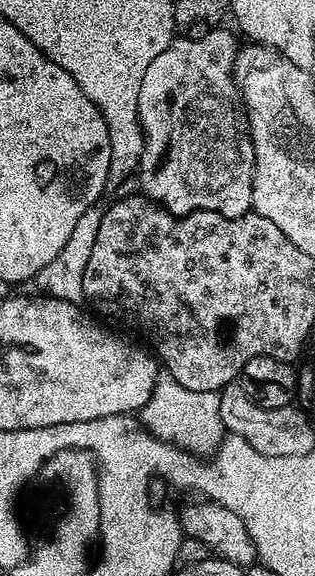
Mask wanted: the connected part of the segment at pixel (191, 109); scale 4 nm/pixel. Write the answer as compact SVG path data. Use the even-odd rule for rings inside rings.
M210 28L202 34L199 38L178 38L167 45L164 52L160 52L160 56L156 56L156 60L152 60L152 64L148 64L148 72L144 72L144 80L140 80L140 100L138 101L138 120L140 122L140 128L142 129L142 139L144 140L144 148L142 149L142 159L138 162L138 168L136 171L136 179L138 178L138 186L143 195L147 198L151 198L152 201L158 203L159 206L163 206L170 214L175 216L181 216L184 214L191 214L197 210L207 210L208 212L220 212L224 216L229 218L235 218L241 214L247 213L252 206L252 180L254 179L254 144L250 141L249 133L247 133L248 127L244 121L244 111L240 105L240 95L238 93L238 85L234 82L234 61L238 55L240 49L240 42L237 42L228 31L222 30L223 28Z

